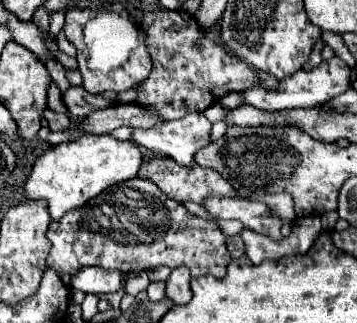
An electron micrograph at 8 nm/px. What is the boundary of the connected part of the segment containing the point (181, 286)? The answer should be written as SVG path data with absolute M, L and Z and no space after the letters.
M179 266L175 268L169 278L165 280L167 286L167 298L173 300L173 304L187 304L191 300L191 288L189 288L189 268Z

